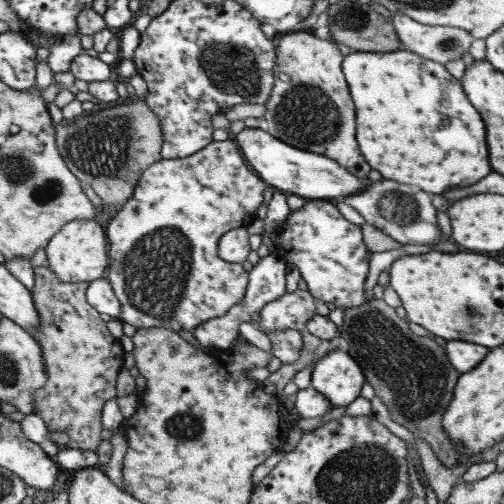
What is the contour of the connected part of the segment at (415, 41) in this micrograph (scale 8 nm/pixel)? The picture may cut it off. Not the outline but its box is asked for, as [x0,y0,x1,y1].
[391,14,474,66]

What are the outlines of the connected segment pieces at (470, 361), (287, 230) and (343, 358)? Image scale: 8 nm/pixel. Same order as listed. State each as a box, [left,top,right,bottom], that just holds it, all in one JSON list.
[[444,340,491,374],[275,198,372,309],[311,349,365,407]]

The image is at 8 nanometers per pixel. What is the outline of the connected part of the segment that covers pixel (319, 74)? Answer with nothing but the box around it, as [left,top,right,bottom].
[263,30,370,179]

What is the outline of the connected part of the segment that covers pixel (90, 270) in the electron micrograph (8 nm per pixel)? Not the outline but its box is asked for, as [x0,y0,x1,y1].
[45,219,109,282]

